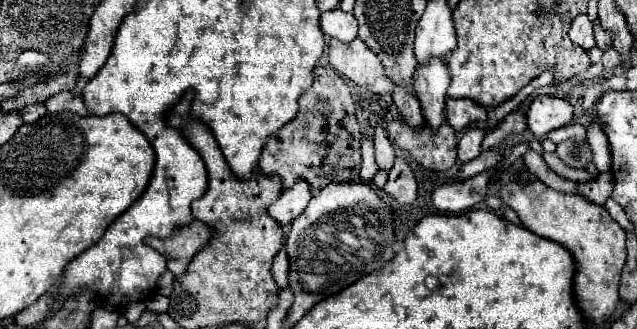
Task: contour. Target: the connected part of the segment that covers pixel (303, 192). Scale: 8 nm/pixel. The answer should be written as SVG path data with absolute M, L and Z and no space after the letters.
M297 179L293 187L283 187L279 199L269 207L269 215L277 219L283 227L287 227L295 217L303 213L307 207L311 193L309 193L309 183L303 179Z

